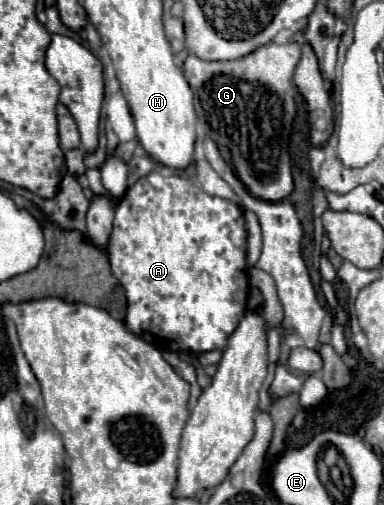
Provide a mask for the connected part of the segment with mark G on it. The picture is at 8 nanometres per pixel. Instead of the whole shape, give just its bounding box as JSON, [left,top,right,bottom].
[183,44,301,202]

